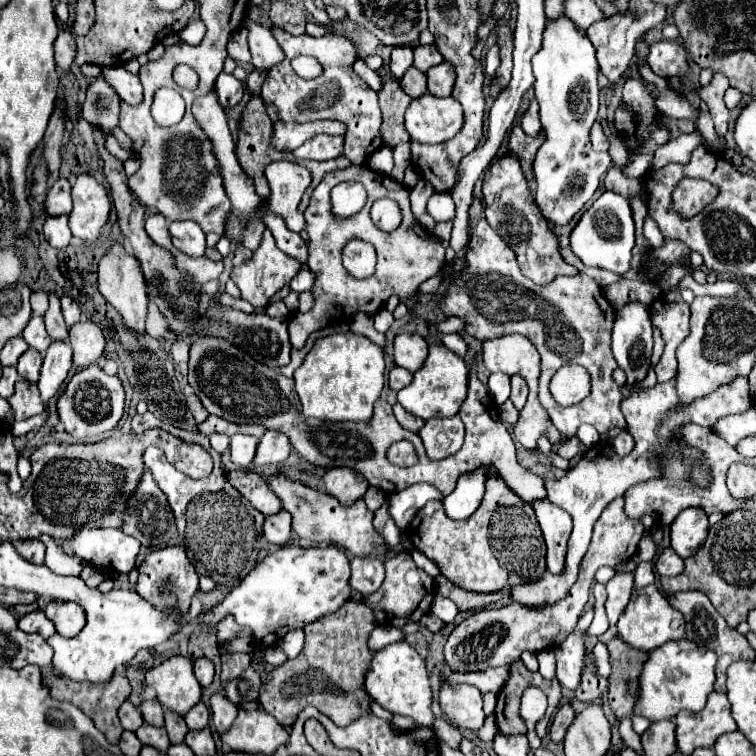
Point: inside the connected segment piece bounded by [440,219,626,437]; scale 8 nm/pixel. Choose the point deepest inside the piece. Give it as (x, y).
(570, 317)

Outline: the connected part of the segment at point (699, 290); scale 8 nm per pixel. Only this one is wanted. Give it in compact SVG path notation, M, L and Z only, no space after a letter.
M690 275L680 281L680 287L678 287L678 289L684 289L684 287L692 289L698 297L700 297L700 295L730 297L730 295L734 295L734 293L740 291L740 287L736 287L732 281L716 281L716 283L704 283L704 285L700 285L700 283L696 283Z

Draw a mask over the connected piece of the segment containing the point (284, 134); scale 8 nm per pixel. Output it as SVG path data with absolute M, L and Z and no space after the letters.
M277 121L273 127L272 145L280 151L294 151L296 147L320 133L344 135L344 125L340 121L314 121L304 124Z

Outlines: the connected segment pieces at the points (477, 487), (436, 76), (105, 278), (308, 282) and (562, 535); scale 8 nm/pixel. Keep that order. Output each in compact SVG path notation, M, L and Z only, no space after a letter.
M482 465L474 473L459 478L456 489L442 502L450 519L468 519L468 515L478 509L485 492L488 471L490 465Z
M442 61L440 65L432 67L428 73L428 93L434 97L448 97L454 87L456 73L452 71L452 65L448 61Z
M116 243L100 261L98 289L108 299L108 303L122 315L126 331L134 335L144 335L144 323L146 323L146 311L148 311L144 275L140 271L140 263L136 261L136 257L126 253L126 249L120 243Z
M302 269L302 271L292 279L290 287L292 287L292 291L302 293L302 291L308 291L308 289L314 285L314 281L316 281L316 275L314 275L310 269Z
M536 499L532 503L546 547L548 547L548 569L550 571L562 571L564 569L564 551L568 541L568 531L572 531L572 519L568 519L568 513L556 505L552 505L548 499Z

